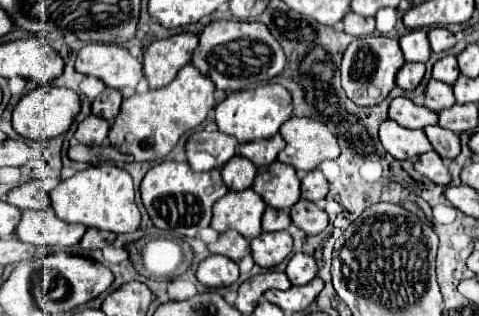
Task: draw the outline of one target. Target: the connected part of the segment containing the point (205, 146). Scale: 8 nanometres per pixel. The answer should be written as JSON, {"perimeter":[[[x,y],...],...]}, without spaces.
{"perimeter":[[[194,132],[186,140],[186,156],[188,164],[194,172],[206,172],[212,168],[222,168],[234,154],[238,142],[232,136],[222,132]]]}

